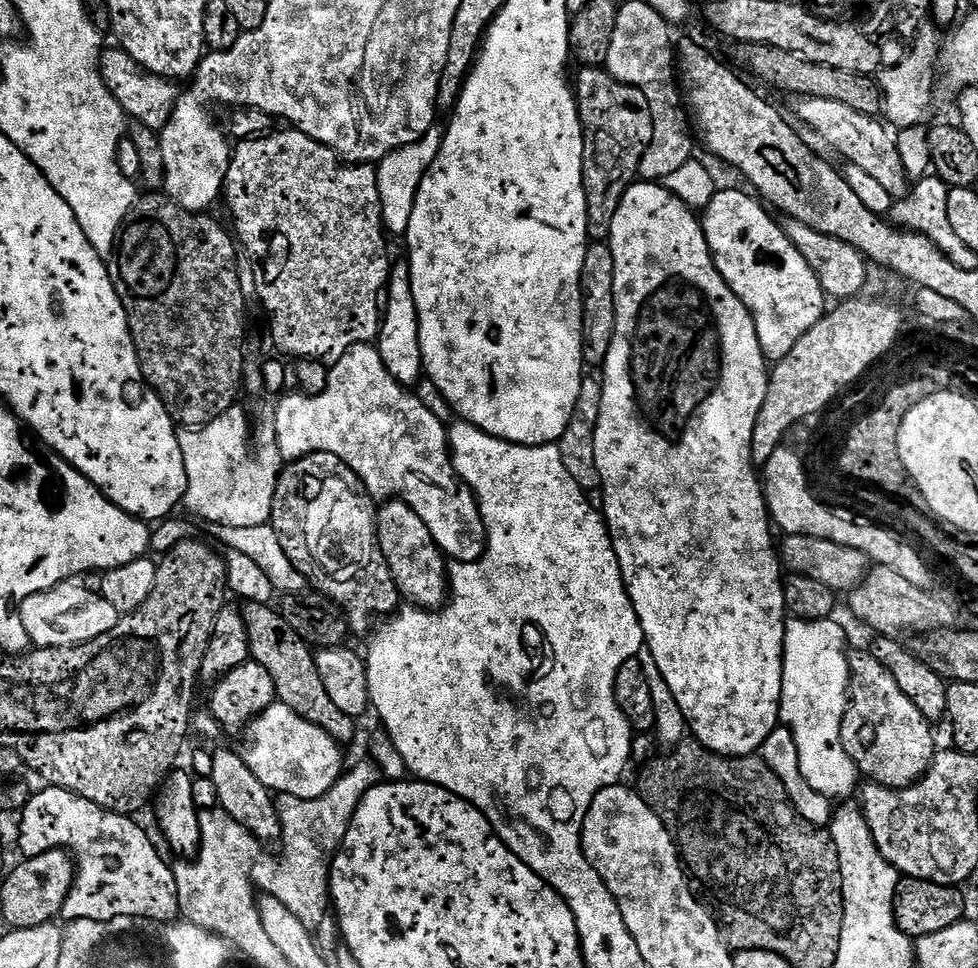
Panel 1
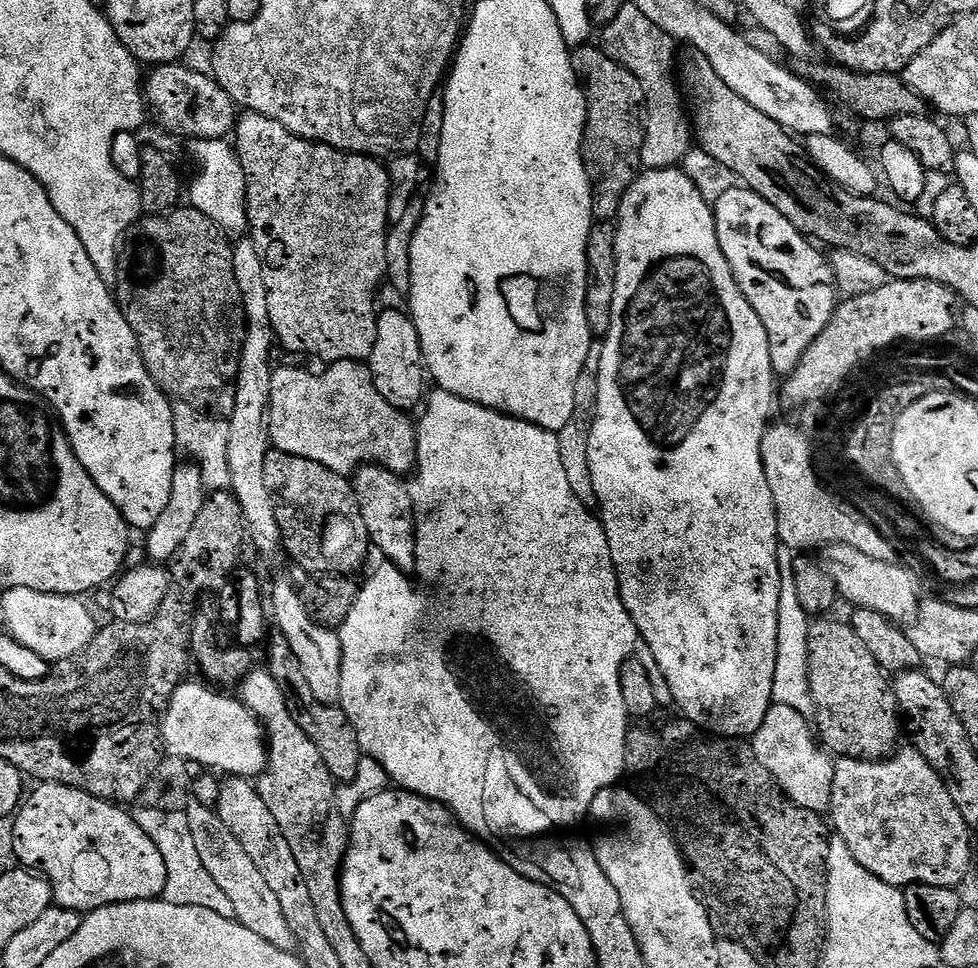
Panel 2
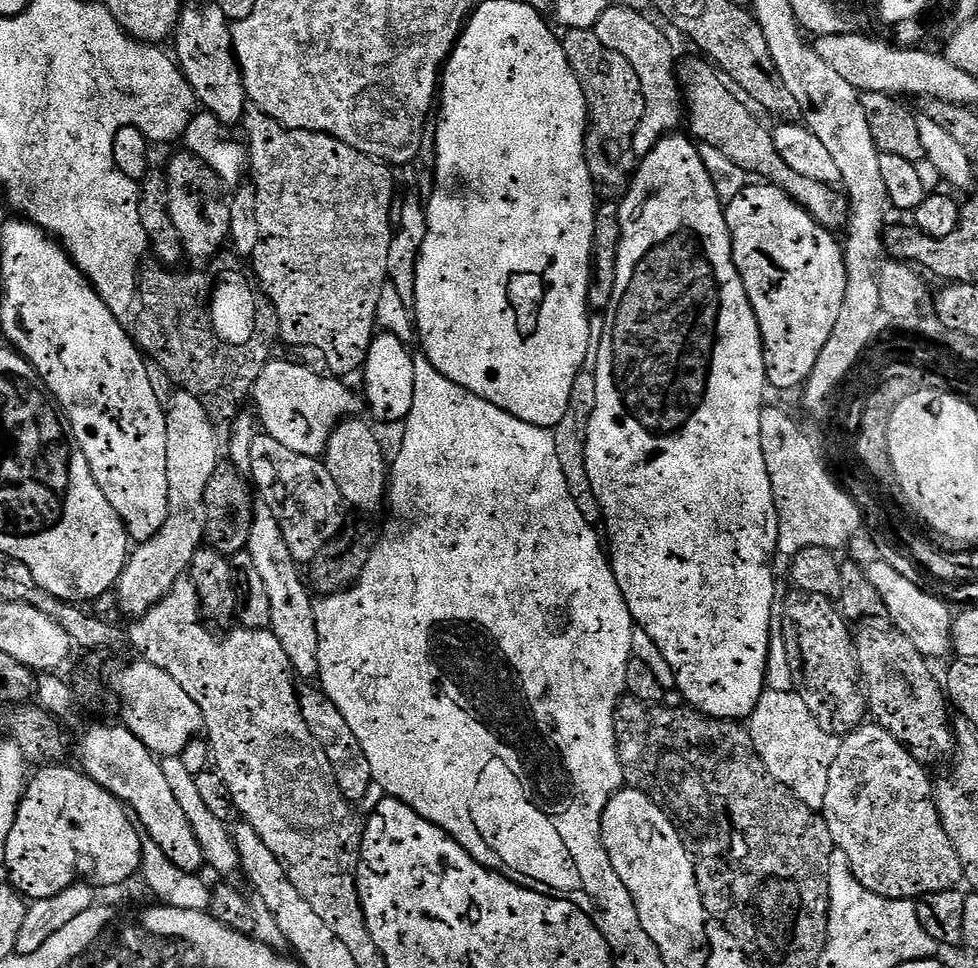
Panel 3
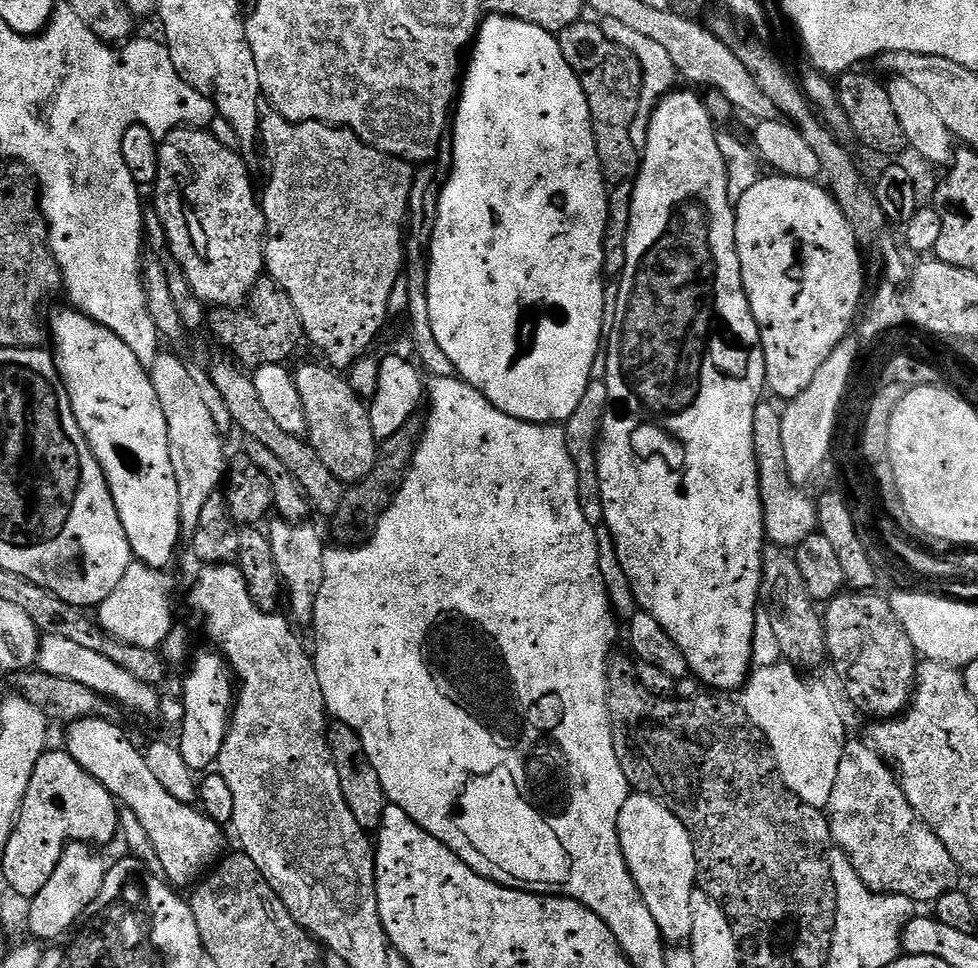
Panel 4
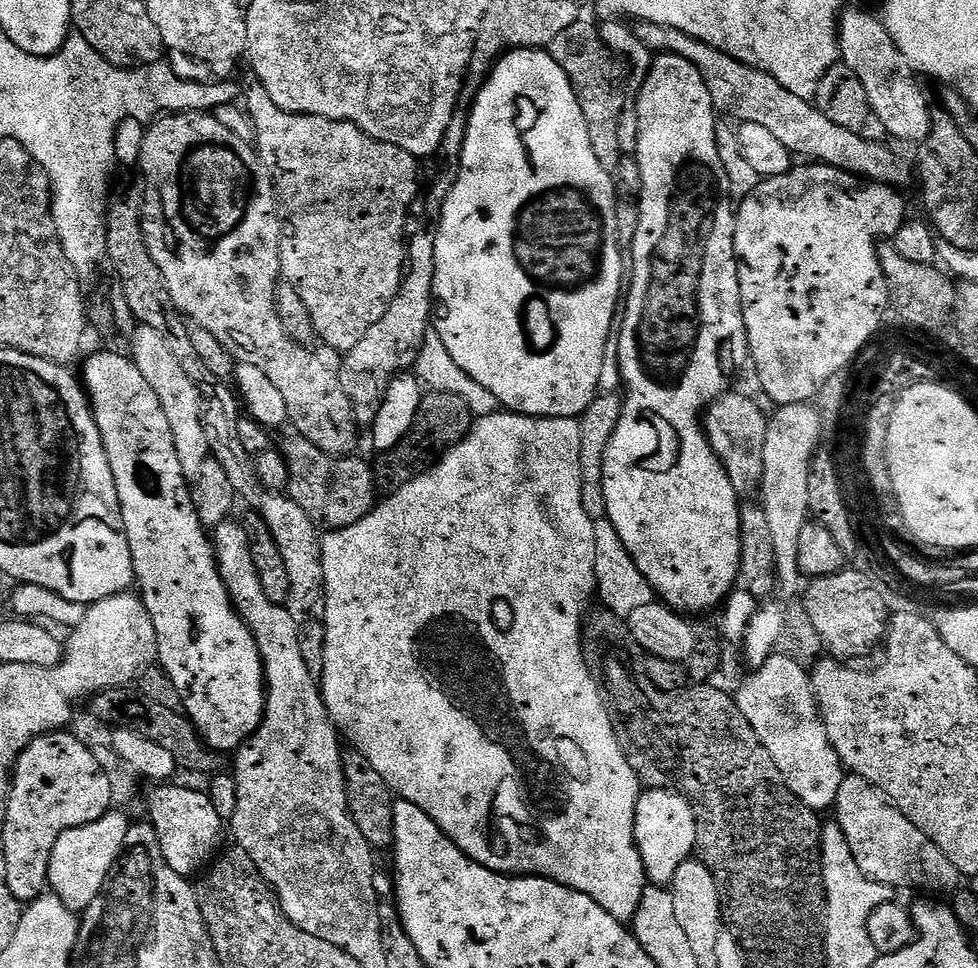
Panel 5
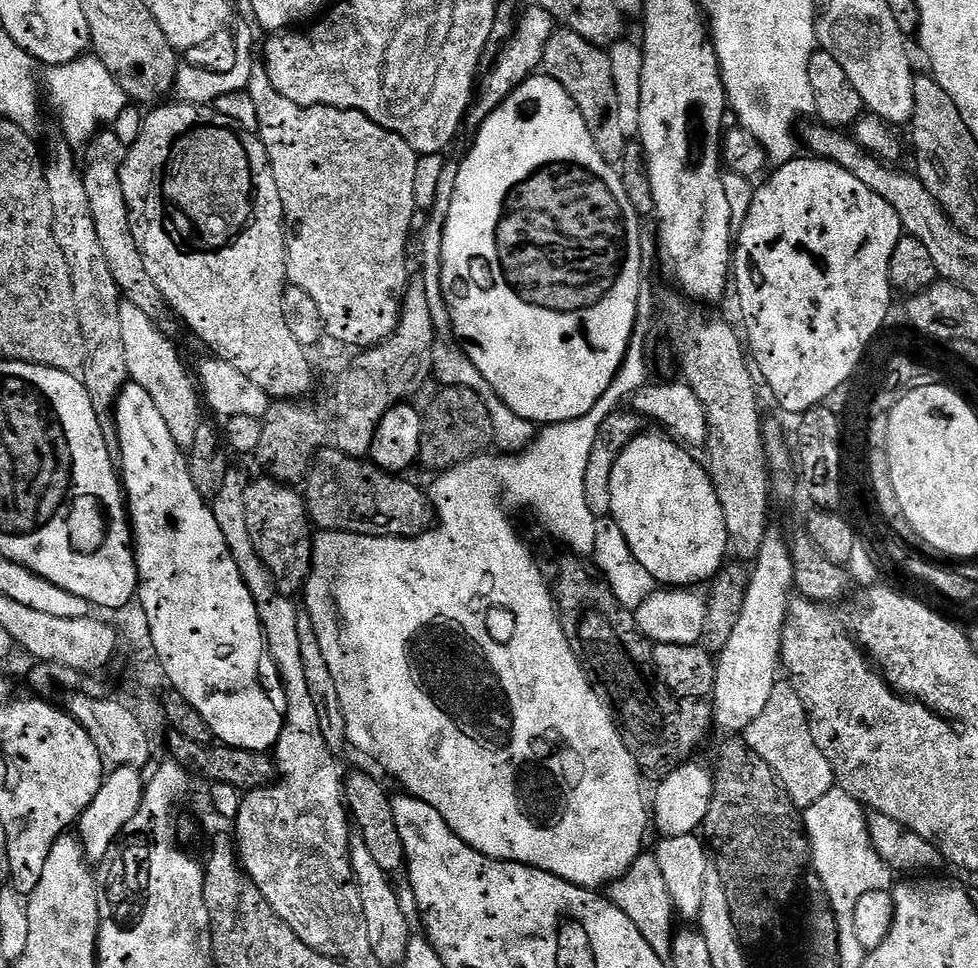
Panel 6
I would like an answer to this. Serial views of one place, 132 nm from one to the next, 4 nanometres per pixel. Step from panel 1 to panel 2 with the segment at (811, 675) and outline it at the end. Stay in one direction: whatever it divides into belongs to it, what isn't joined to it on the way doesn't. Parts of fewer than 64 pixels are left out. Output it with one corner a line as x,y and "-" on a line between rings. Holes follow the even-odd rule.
780,544
776,550
780,571
780,593
778,594
778,658
774,666
774,690
772,699
782,706
794,706
806,717
813,715
812,691
808,685
808,625
810,617
802,610
798,594
794,594
794,549

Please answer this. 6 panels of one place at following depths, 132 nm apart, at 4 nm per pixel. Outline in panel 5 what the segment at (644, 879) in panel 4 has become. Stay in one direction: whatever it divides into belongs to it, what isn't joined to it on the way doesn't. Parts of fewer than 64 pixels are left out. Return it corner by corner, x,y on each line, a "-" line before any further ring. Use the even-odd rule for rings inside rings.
667,788
641,791
634,818
636,849
644,863
647,883
652,886
671,885
678,866
688,860
696,850
696,819
692,804
679,792

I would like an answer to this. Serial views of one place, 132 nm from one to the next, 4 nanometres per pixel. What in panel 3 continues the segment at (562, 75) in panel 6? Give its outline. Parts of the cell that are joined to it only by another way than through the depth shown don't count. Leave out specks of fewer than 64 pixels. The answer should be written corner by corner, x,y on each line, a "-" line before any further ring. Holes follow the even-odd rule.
591,28
567,29
563,33
562,43
566,58
588,103
588,133
584,135
584,153
592,181
596,183
601,197
623,197
638,167
634,134
646,110
642,82
638,82
634,66
630,66
630,62
626,62
626,58
618,54
618,50
609,50

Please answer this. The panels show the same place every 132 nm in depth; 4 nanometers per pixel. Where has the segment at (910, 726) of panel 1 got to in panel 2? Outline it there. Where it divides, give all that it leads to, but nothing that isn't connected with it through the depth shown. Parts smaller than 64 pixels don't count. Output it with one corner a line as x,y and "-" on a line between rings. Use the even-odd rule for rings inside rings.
816,618
808,625
808,685
812,691
812,707
814,709
814,728
818,733
818,739
825,749
833,757
847,758
850,760
882,760
897,751
898,743
896,739
902,736
902,717
900,708
896,704
896,693
894,691
893,681
890,679
889,673
880,667
880,663
874,658
874,654
870,654
870,650
866,650
866,646
862,643
862,638
858,638
858,634
854,634
851,623
840,620
828,620
832,618

